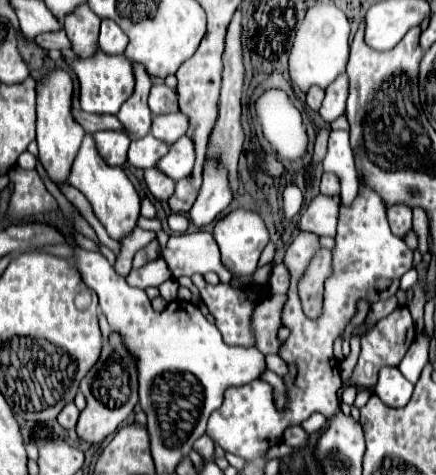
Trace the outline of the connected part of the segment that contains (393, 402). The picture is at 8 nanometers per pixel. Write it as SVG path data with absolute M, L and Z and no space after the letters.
M383 367L375 385L375 393L381 397L381 401L393 409L405 407L413 397L413 389L415 385L407 381L397 367Z

